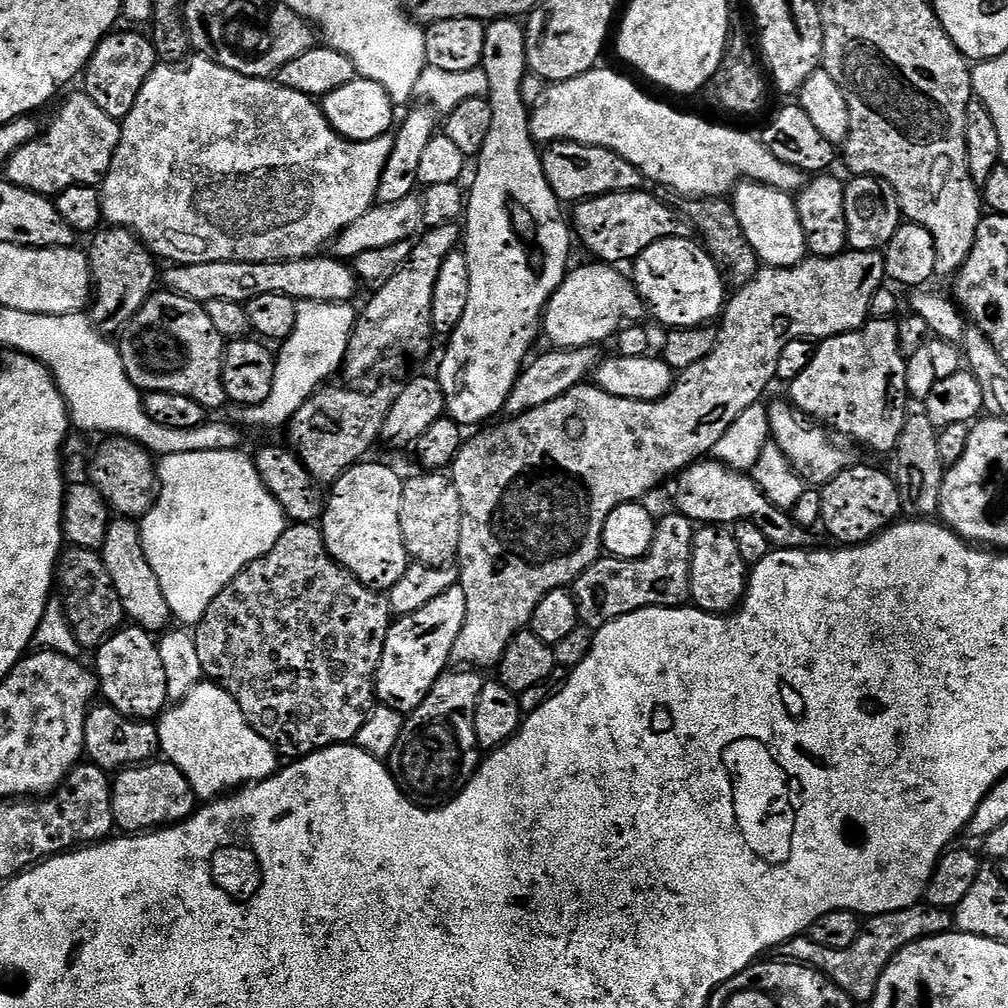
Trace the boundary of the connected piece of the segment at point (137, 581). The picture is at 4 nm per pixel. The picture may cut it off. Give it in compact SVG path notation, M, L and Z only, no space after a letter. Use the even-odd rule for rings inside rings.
M115 517L109 521L100 553L103 564L110 573L110 582L114 582L118 598L122 598L125 617L137 628L145 628L147 632L160 634L173 623L174 617L170 610L170 602L166 602L166 594L162 594L162 586L158 586L158 578L146 558L140 533L139 525L133 519Z

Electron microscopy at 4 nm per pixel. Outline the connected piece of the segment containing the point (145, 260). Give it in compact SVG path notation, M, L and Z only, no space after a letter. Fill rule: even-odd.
M108 226L97 231L91 237L91 240L92 245L87 245L86 248L88 264L92 268L92 283L94 285L94 299L90 304L90 319L105 334L112 334L111 332L116 331L116 333L119 333L127 328L128 324L138 314L138 310L142 310L142 306L157 287L158 268L156 272L156 264L158 265L158 260L129 228Z

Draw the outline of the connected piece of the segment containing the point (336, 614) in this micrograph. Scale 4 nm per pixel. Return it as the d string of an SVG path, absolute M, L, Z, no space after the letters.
M293 523L285 527L283 534L274 542L274 546L262 558L245 566L230 581L226 590L210 602L206 614L199 624L195 625L194 635L198 646L198 658L202 661L202 670L209 681L225 688L238 702L242 714L250 722L250 726L266 742L275 746L277 753L284 758L309 756L312 752L320 752L323 748L333 748L336 744L350 744L355 741L358 730L368 721L376 700L376 671L382 658L382 650L386 646L388 630L394 623L392 607L388 605L388 597L383 591L368 588L354 574L350 574L326 550L323 531L315 523Z

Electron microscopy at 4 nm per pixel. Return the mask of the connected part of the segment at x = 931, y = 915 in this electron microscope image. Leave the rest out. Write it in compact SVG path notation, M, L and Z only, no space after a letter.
M921 902L897 912L871 917L854 946L846 946L846 950L826 950L826 946L818 946L818 942L814 942L806 934L801 934L786 941L782 952L787 959L816 968L822 975L828 976L853 1002L871 1002L886 966L901 950L919 940L925 940L927 936L940 936L943 932L951 932L953 928L954 916L951 911Z

